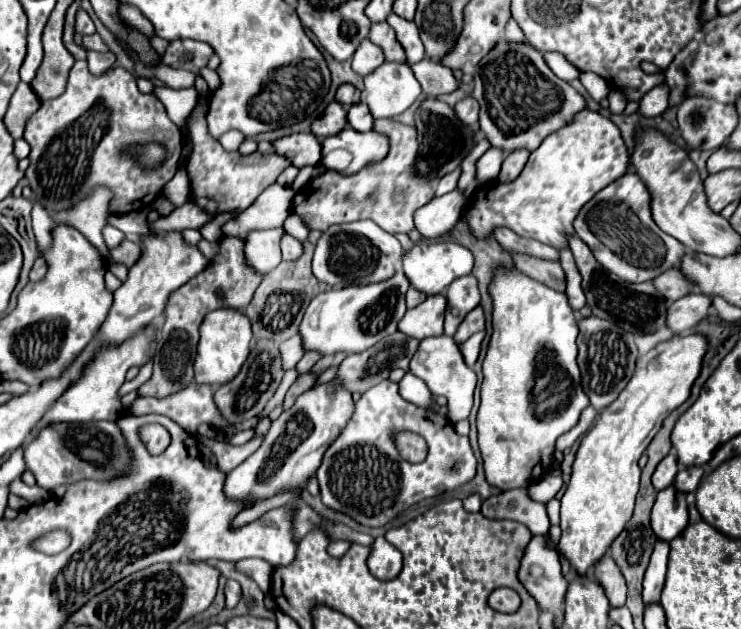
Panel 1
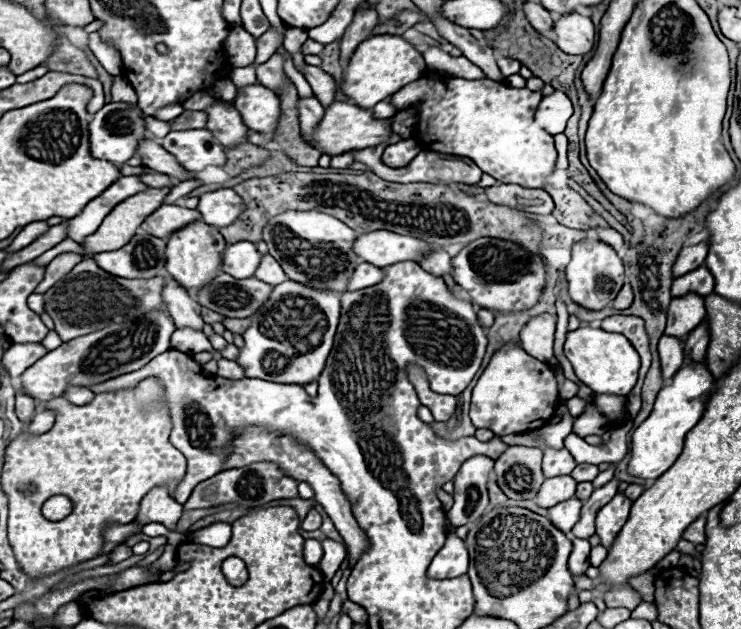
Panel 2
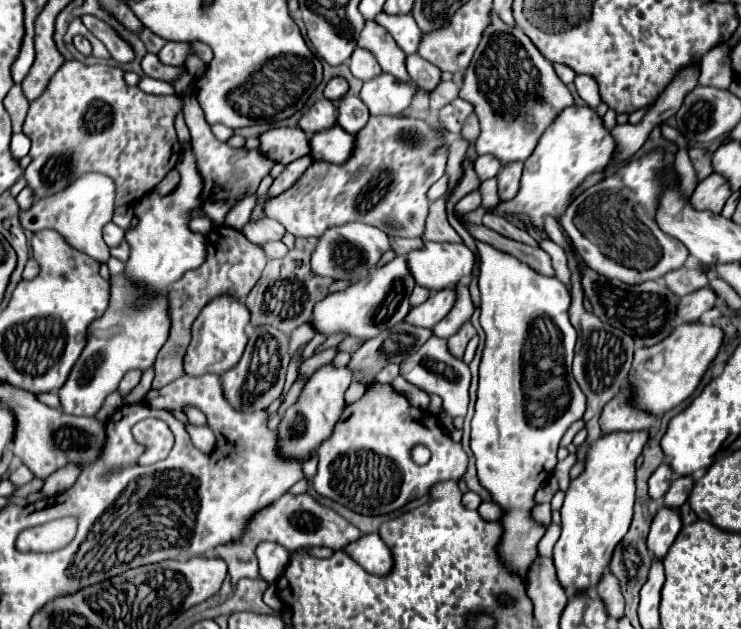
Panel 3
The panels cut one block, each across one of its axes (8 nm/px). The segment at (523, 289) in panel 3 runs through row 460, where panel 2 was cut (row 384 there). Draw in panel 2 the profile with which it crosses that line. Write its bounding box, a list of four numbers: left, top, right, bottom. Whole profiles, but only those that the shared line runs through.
[470,342,558,436]

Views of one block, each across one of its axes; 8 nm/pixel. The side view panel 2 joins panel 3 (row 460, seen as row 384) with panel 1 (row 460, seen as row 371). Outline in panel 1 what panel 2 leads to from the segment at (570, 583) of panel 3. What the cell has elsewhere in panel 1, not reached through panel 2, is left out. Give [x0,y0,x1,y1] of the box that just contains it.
[560,334,706,574]

